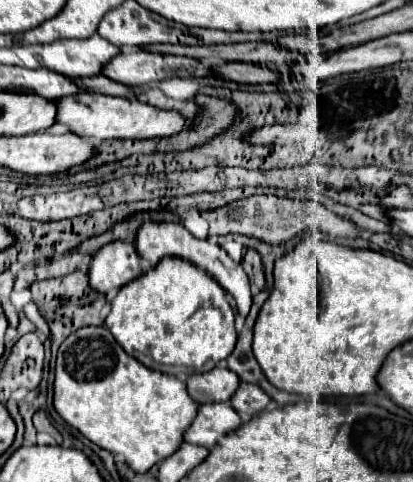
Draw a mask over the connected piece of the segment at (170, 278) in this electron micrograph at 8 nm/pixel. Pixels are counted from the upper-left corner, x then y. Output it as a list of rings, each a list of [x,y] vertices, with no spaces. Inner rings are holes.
[[[160,259],[154,269],[120,287],[110,307],[106,327],[118,345],[146,367],[168,375],[188,377],[210,371],[236,345],[234,311],[224,299],[222,287],[186,259]]]

